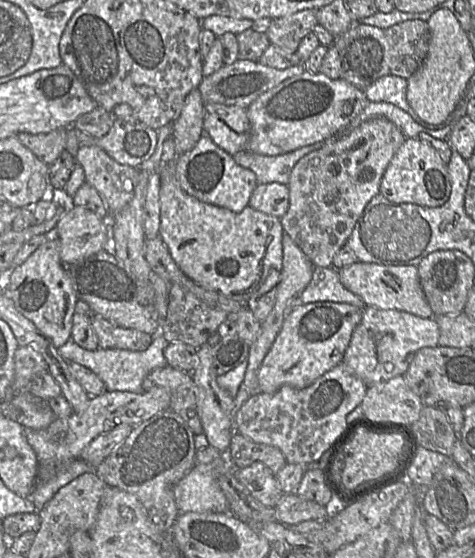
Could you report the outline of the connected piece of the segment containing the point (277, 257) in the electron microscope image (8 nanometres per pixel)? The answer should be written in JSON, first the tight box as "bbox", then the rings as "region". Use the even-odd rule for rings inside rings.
{"bbox":[158,162,283,302],"region":[[[175,162],[164,164],[158,171],[160,175],[160,228],[159,228],[159,237],[167,245],[168,250],[179,267],[179,269],[192,281],[200,285],[205,289],[215,291],[223,296],[237,299],[239,301],[245,302],[249,297],[256,291],[256,289],[266,280],[266,278],[273,271],[281,271],[283,265],[283,227],[280,222],[280,218],[273,217],[262,213],[258,210],[251,208],[250,206],[245,207],[241,212],[233,212],[225,207],[220,207],[217,205],[209,204],[202,202],[195,198],[194,196],[186,193],[178,183],[175,171]]]}

